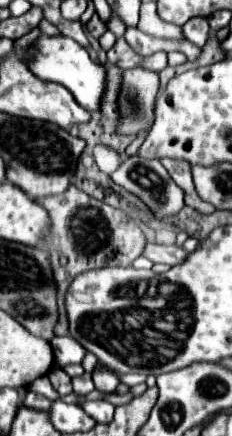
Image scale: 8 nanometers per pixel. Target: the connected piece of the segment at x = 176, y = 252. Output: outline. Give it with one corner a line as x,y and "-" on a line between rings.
146,243
142,255
152,263
168,263
168,265
176,265
186,259
186,251
182,247
158,245
158,243

